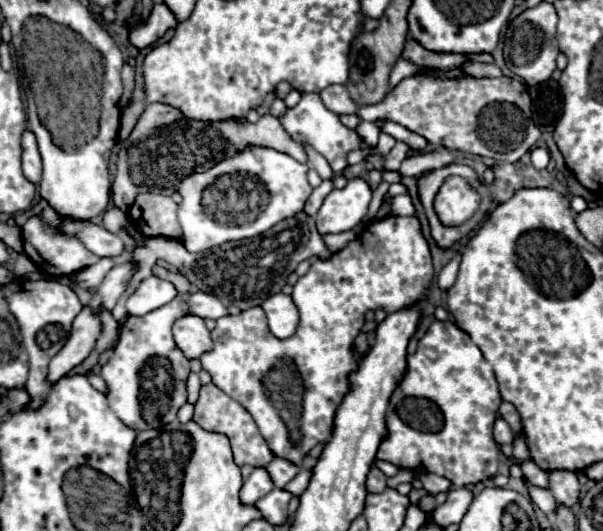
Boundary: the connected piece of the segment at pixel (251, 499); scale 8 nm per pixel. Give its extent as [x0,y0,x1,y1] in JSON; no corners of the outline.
[239,469,273,505]

